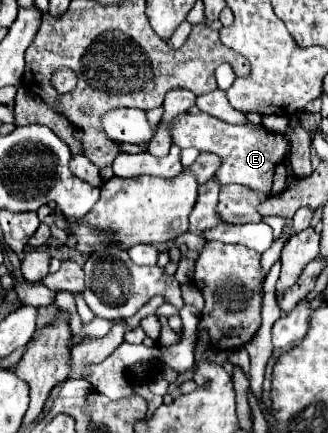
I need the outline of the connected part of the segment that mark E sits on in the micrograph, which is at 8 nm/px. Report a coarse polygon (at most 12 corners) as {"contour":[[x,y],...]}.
{"contour":[[179,114],[171,140],[221,158],[221,184],[277,196],[301,178],[263,124]]}

